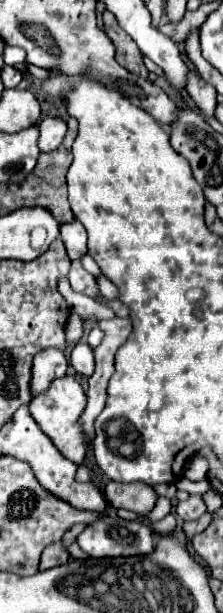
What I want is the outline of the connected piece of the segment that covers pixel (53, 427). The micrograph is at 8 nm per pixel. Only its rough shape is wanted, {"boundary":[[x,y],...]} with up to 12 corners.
{"boundary":[[74,376],[50,382],[28,408],[74,464],[86,458],[78,416],[86,394]]}

